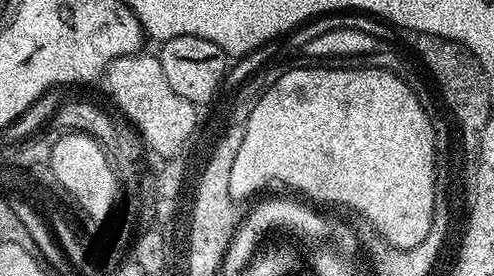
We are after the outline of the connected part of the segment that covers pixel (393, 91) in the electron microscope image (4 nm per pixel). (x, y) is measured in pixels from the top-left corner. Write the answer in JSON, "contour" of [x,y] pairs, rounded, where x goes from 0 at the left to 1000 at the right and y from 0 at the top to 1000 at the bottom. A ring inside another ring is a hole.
{"contour":[[[735,239],[723,246],[595,246],[573,257],[561,297],[547,308],[530,351],[516,377],[506,424],[498,442],[498,525],[484,554],[478,616],[466,652],[466,699],[476,728],[490,732],[504,717],[512,696],[538,681],[547,663],[581,667],[603,696],[613,696],[617,721],[642,732],[652,746],[680,746],[711,754],[731,793],[751,808],[753,819],[783,870],[785,884],[802,899],[830,899],[850,884],[866,851],[879,790],[879,678],[883,674],[883,623],[887,565],[879,540],[881,438],[870,438],[858,380],[846,366],[846,348],[828,319],[820,286],[777,250],[753,250]]]}

